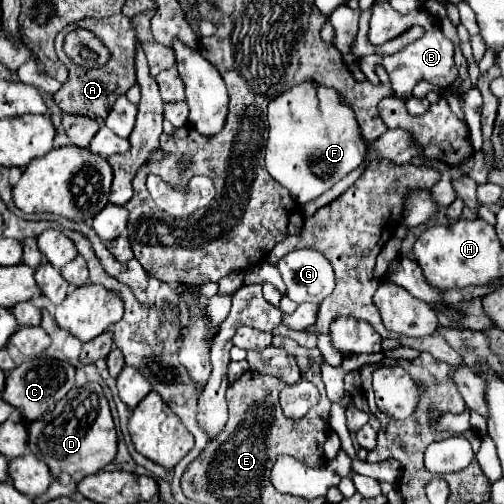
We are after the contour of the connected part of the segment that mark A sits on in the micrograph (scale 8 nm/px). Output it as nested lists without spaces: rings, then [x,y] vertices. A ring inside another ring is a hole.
[[[112,15],[112,17],[104,17],[104,19],[84,19],[80,23],[74,23],[74,27],[66,27],[58,33],[56,37],[56,53],[60,57],[60,61],[68,67],[68,79],[62,83],[62,87],[52,95],[54,103],[60,107],[62,113],[68,115],[86,115],[90,119],[96,121],[104,121],[106,115],[110,113],[110,107],[114,105],[114,99],[118,99],[118,95],[124,95],[134,83],[136,83],[136,69],[134,69],[134,53],[136,53],[136,31],[134,25],[128,17],[124,15]],[[74,29],[88,29],[92,31],[108,49],[110,59],[104,67],[94,67],[94,69],[86,69],[76,65],[62,49],[64,45],[64,37],[66,33],[74,31]]]

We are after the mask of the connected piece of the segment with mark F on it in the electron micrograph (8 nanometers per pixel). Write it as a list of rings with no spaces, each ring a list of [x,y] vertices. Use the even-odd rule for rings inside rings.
[[[302,83],[278,95],[267,107],[268,138],[266,141],[266,169],[282,187],[286,187],[298,205],[316,199],[334,183],[356,169],[364,157],[360,129],[340,95],[324,85]]]

